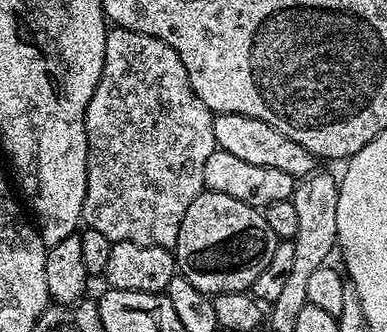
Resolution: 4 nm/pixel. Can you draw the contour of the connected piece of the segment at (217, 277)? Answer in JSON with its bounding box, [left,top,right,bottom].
[175,191,278,295]

